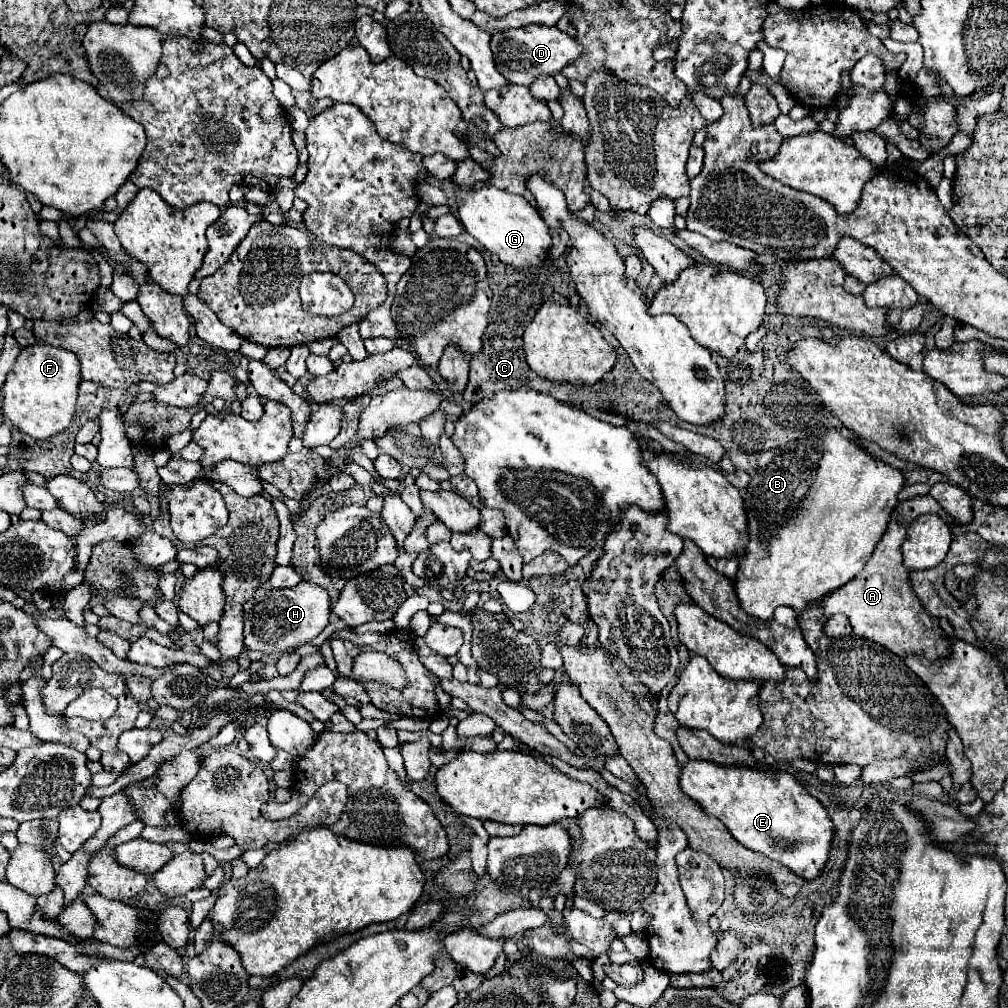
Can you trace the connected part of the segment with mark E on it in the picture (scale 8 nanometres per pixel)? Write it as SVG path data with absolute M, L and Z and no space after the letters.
M689 760L681 772L681 790L693 798L705 814L719 818L731 836L745 848L781 862L805 880L813 880L823 872L831 852L833 822L821 802L801 788L789 772L781 772L781 776L765 776L765 772L745 772L743 768L721 768L719 764L709 764L707 760Z

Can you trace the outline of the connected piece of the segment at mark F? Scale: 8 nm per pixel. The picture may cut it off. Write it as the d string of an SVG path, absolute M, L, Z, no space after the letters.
M41 342L27 346L21 350L15 366L7 374L7 382L3 386L3 414L31 438L45 440L55 436L73 420L79 382L79 360L73 352Z

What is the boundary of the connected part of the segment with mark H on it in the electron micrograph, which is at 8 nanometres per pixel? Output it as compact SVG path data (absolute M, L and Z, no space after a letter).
M301 582L295 588L273 590L269 586L261 586L251 600L243 604L243 644L247 650L257 650L267 656L293 652L299 646L311 642L329 622L329 594L317 586Z

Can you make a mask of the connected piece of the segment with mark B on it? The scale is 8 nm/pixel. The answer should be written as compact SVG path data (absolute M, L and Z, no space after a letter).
M829 430L823 436L793 440L781 448L763 452L757 472L745 488L749 546L747 554L739 560L735 582L735 594L741 608L759 620L773 620L773 610L777 606L789 606L801 612L809 604L823 600L827 594L847 584L871 558L887 528L887 516L897 504L901 488L903 474L897 468L873 458L863 448L857 448L837 430Z

